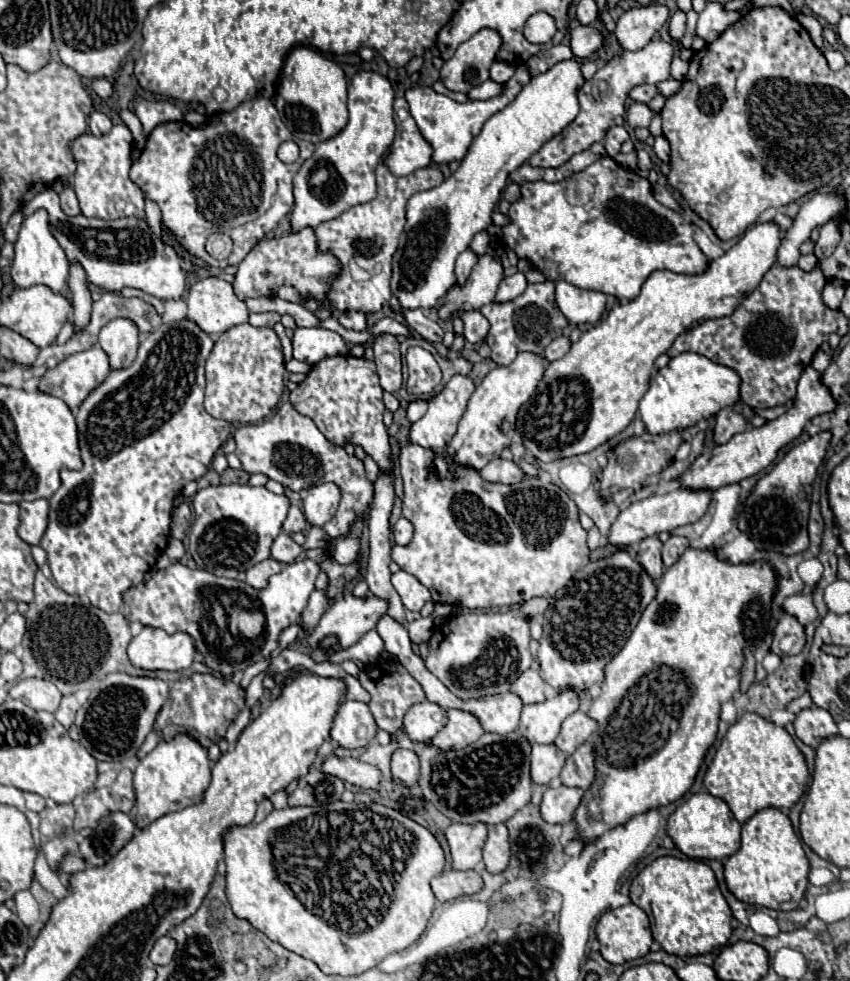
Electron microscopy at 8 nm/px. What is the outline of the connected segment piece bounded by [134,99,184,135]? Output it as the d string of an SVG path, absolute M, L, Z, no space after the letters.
M136 99L136 111L134 111L144 127L144 135L148 135L156 125L168 123L168 121L182 121L182 111L170 103L170 101L146 101Z

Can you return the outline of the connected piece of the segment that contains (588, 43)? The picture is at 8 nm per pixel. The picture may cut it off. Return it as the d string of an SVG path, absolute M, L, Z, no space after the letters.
M578 25L570 31L570 47L572 53L580 59L592 55L594 51L600 49L600 45L604 45L604 35L588 25Z

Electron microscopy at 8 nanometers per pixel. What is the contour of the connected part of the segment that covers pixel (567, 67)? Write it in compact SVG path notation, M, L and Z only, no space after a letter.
M574 59L560 61L550 71L538 77L532 77L532 81L518 93L518 97L508 107L504 107L484 123L482 131L474 137L474 143L470 145L466 157L462 159L460 167L452 173L452 177L444 179L434 189L420 191L410 197L406 205L406 229L400 235L400 245L392 261L392 285L390 285L392 293L400 299L404 309L416 309L416 307L430 309L456 283L456 275L454 275L456 257L470 245L472 237L478 231L484 231L492 225L492 211L500 199L500 193L506 185L508 175L520 165L524 165L546 141L558 135L578 115L576 95L582 83L584 83L584 77Z

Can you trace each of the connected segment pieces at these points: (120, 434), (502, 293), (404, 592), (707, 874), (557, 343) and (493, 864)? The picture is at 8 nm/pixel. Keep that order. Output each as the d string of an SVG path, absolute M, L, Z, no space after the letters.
M188 319L176 321L176 323L162 323L160 327L156 327L154 331L150 331L146 335L144 343L140 343L136 361L126 369L110 371L106 381L88 395L88 399L80 405L80 409L76 413L84 469L82 471L62 471L62 485L50 497L50 523L48 523L48 529L46 529L40 545L48 553L48 565L52 569L52 577L54 577L56 585L70 595L86 595L90 599L90 603L94 603L94 607L106 611L108 615L114 615L114 613L124 615L122 595L130 587L134 587L142 581L144 573L154 567L156 559L164 553L164 549L168 545L170 517L172 517L172 507L174 507L174 499L176 499L178 491L182 491L182 487L188 481L198 481L210 469L216 451L226 443L226 439L230 435L230 425L226 421L214 419L204 409L204 361L206 361L208 353L212 351L212 347L214 347L214 341L210 339L210 335L204 333L196 323L192 323Z
M514 273L512 277L504 277L498 291L496 291L496 303L506 303L514 297L518 297L526 289L526 277L522 273Z
M398 571L392 575L392 585L402 597L402 603L410 611L420 611L426 601L430 601L430 591L410 573Z
M658 857L648 867L644 867L630 883L630 899L638 907L650 907L654 917L654 939L662 945L664 951L678 955L678 957L690 957L690 955L702 955L712 953L726 945L726 941L732 935L732 911L720 893L718 881L714 877L714 871L696 859L678 859L678 857Z
M558 337L558 339L550 341L550 345L542 351L542 357L544 357L548 363L552 363L552 361L564 357L564 355L568 353L570 345L572 345L572 343L568 341L568 337Z
M498 823L488 827L488 839L484 845L484 863L490 873L502 873L510 861L510 841L508 841L508 827Z

